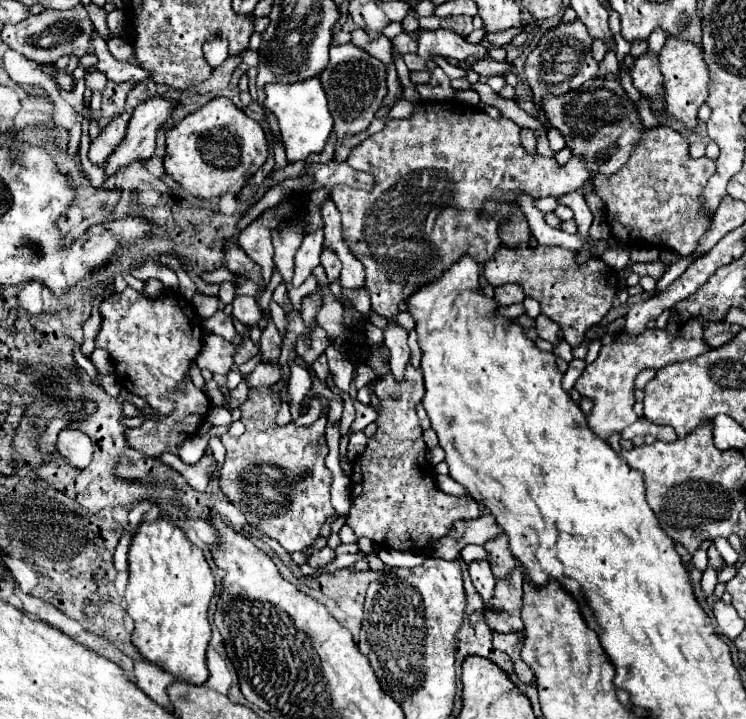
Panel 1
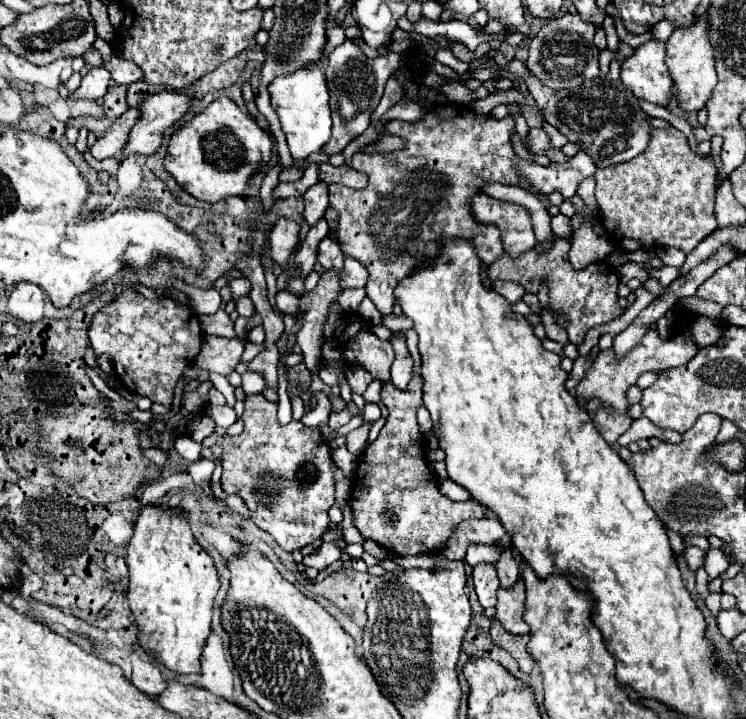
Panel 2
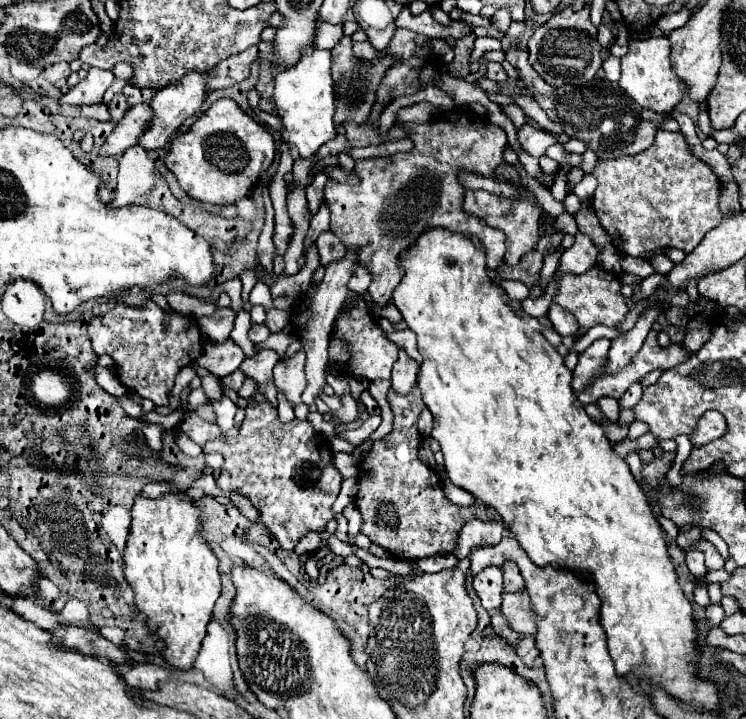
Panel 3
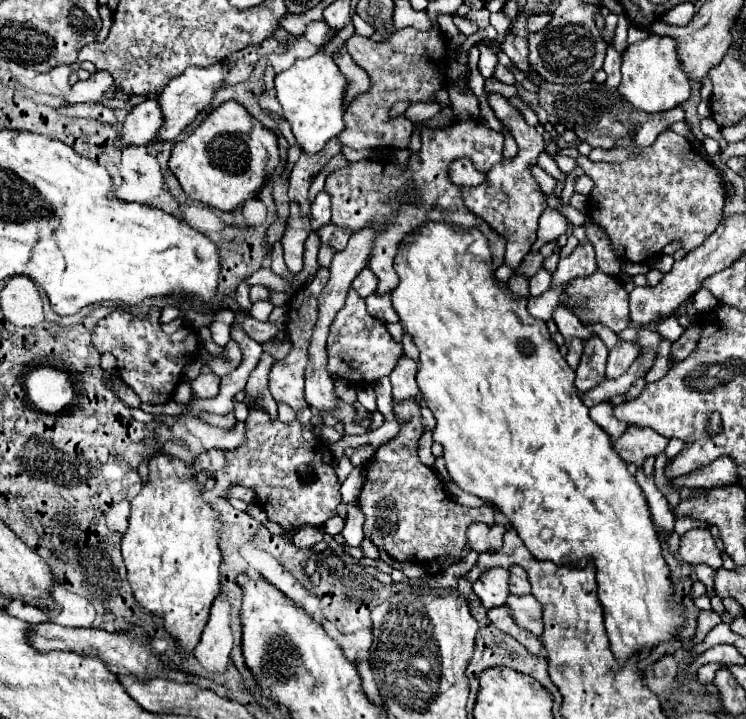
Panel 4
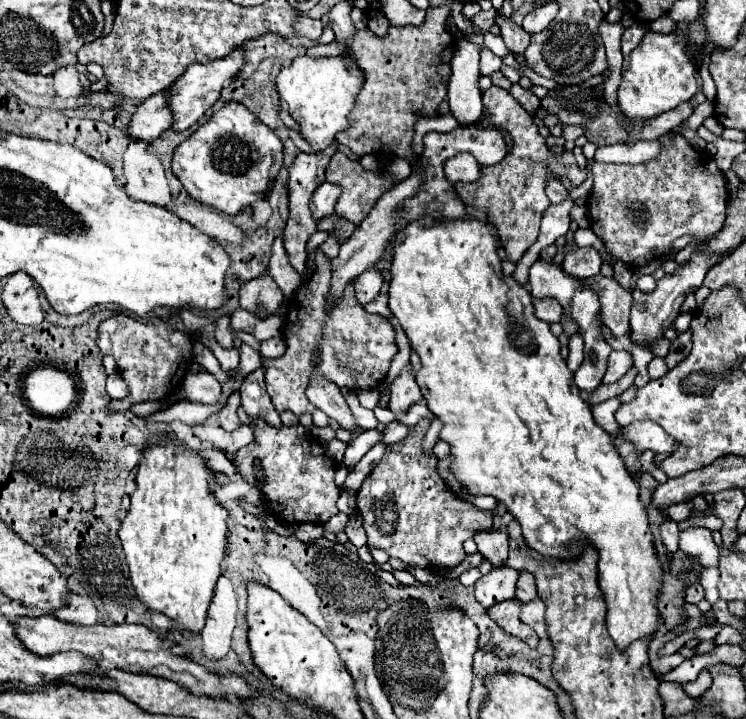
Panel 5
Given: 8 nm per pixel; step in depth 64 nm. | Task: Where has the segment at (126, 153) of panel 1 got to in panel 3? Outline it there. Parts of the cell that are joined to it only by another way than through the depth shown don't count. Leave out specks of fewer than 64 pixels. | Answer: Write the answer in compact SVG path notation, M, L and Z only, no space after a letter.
M188 72L188 74L182 78L182 82L170 84L170 86L166 86L166 88L158 90L158 92L154 94L154 98L150 100L150 108L152 108L152 112L154 112L152 122L148 124L148 128L146 128L144 134L140 136L138 146L142 146L144 150L162 148L162 146L172 138L172 134L176 134L178 126L180 126L188 116L194 116L194 114L200 110L204 98L206 98L206 94L208 94L206 82L208 82L208 74Z

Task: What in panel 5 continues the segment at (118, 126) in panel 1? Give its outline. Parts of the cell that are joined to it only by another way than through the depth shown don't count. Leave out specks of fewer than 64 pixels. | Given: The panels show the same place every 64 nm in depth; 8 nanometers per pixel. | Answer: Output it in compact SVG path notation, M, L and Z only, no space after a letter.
M160 92L160 94L146 98L136 108L136 112L132 114L132 120L128 124L128 134L134 140L152 142L170 126L172 126L172 112L166 104L166 92Z

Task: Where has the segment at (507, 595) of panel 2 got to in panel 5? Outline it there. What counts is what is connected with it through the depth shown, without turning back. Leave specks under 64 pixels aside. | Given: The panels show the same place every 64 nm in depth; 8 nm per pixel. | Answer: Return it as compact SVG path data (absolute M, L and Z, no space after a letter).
M540 598L536 600L530 600L530 604L524 604L520 602L522 606L522 612L520 612L520 620L524 624L528 624L530 628L534 628L534 632L540 636L540 638L546 638L546 624L544 624L544 602Z

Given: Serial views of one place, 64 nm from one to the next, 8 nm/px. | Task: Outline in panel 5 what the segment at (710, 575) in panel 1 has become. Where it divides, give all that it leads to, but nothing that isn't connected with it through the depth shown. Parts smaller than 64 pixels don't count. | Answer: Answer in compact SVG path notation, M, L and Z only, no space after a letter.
M686 528L680 532L680 550L700 566L718 566L720 554L708 528Z

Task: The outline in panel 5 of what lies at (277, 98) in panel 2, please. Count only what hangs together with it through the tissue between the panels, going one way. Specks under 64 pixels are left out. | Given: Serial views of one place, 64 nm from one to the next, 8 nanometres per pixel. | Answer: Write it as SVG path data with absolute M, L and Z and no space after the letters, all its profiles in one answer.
M346 48L346 56L336 58L308 58L296 56L290 68L282 68L276 76L276 88L280 100L288 104L290 116L296 120L300 136L312 146L314 152L324 150L336 140L336 134L348 128L348 114L354 108L354 100L364 84L364 72L350 58Z

